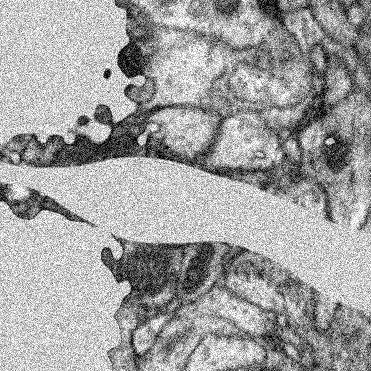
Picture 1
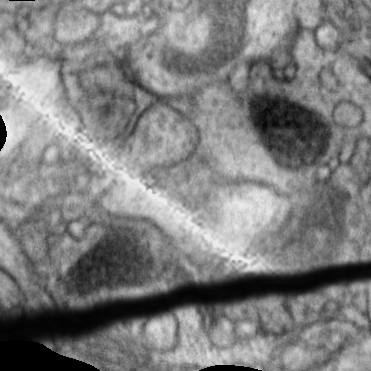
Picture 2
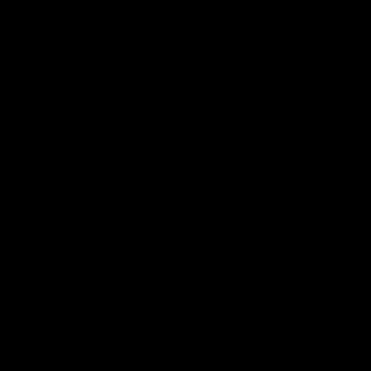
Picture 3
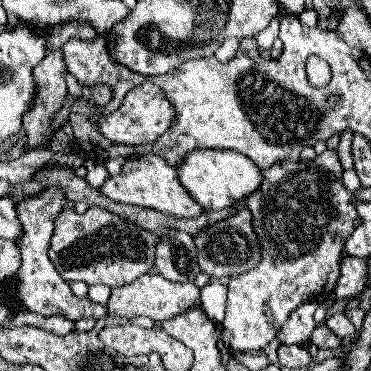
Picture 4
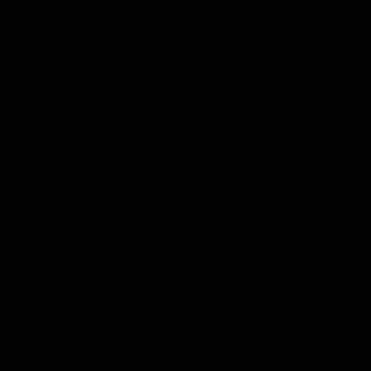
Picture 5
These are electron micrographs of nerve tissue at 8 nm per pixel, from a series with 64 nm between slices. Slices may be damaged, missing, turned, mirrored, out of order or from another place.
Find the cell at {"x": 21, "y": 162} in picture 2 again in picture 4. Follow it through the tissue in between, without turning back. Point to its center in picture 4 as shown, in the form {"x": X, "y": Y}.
{"x": 49, "y": 74}

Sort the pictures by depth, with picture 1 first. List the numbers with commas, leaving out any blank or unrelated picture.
1, 4, 2

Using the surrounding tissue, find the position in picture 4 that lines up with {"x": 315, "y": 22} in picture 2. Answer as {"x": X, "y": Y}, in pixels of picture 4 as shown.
{"x": 302, "y": 6}

